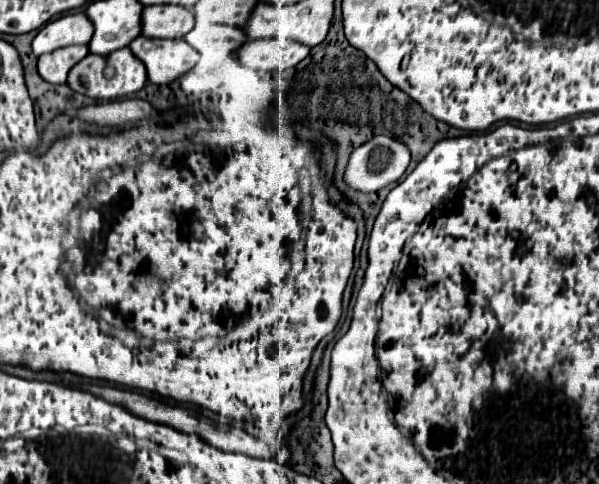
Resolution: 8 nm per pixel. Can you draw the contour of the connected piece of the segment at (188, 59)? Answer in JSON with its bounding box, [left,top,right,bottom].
[129,36,199,84]

